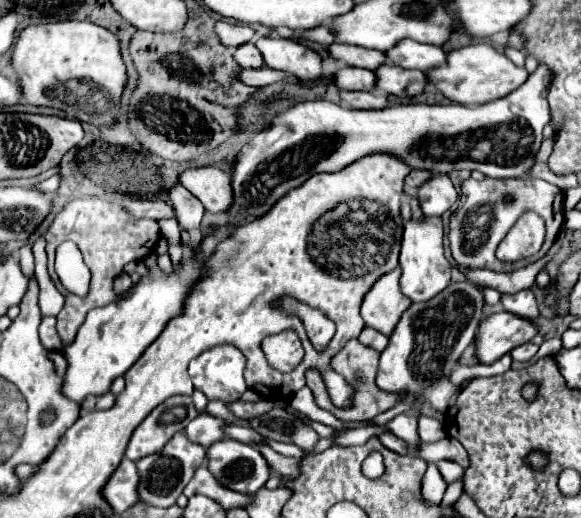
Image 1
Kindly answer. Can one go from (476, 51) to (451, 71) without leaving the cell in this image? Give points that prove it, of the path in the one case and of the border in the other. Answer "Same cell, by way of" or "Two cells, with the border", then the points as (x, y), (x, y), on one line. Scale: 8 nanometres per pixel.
Same cell, by way of (461, 60)

